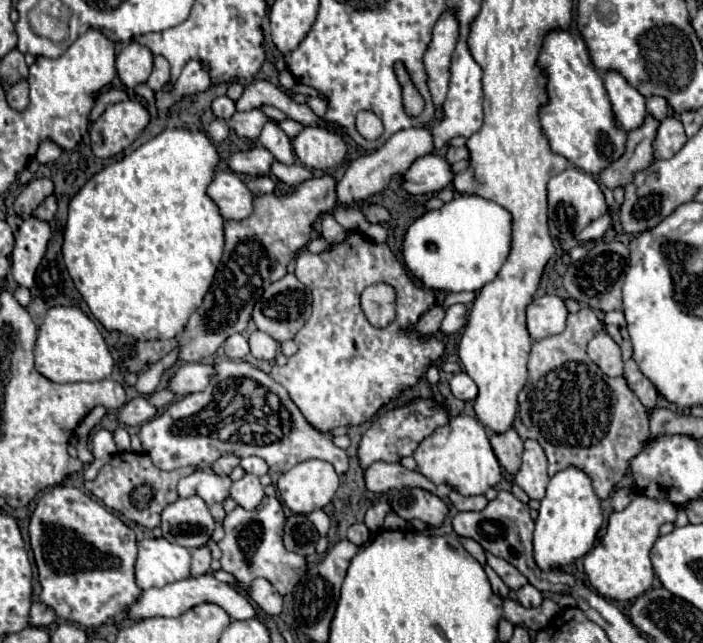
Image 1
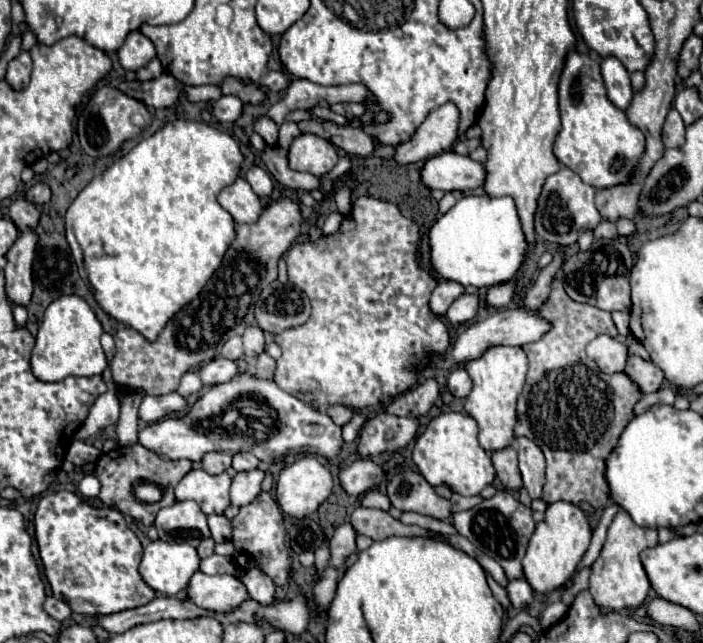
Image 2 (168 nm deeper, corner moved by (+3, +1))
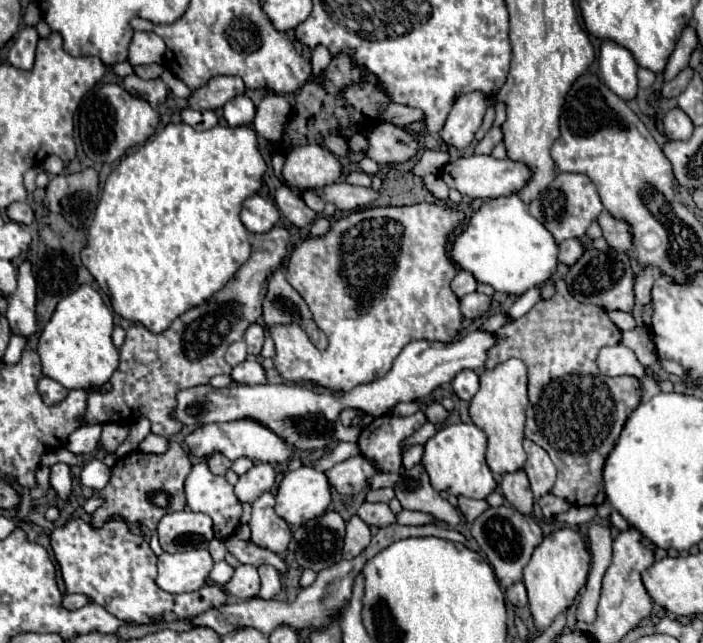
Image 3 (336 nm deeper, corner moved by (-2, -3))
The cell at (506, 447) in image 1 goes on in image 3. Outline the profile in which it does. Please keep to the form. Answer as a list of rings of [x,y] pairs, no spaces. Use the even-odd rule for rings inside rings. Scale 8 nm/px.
[[[523,470],[513,472],[513,474],[505,474],[501,478],[501,492],[505,496],[505,500],[521,514],[531,514],[533,512],[533,492],[529,488],[529,480],[527,474]]]

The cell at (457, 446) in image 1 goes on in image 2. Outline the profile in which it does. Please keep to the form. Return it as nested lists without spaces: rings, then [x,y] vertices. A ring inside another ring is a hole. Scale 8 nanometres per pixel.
[[[446,412],[436,416],[426,430],[416,438],[412,460],[428,484],[446,484],[452,492],[462,496],[476,496],[484,486],[492,484],[496,472],[490,454],[478,442],[478,424],[472,416],[460,412]]]

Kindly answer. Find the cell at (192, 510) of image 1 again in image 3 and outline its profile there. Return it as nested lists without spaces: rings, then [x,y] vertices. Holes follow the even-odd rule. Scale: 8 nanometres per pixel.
[[[189,508],[181,512],[169,512],[161,518],[159,542],[165,552],[185,552],[193,548],[207,548],[213,540],[213,524],[207,514],[191,512]]]

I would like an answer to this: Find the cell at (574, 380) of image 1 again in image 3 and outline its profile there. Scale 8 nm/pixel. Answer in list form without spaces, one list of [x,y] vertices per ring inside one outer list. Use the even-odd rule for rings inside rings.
[[[563,280],[555,282],[557,294],[551,300],[537,302],[525,316],[519,320],[507,322],[501,326],[495,336],[495,346],[489,348],[483,370],[493,370],[497,364],[519,358],[527,366],[527,386],[529,386],[529,406],[527,406],[527,426],[525,438],[539,444],[551,456],[557,466],[557,482],[551,492],[559,498],[565,498],[573,506],[601,504],[605,500],[603,492],[603,464],[609,452],[613,450],[625,420],[641,402],[641,382],[633,376],[609,378],[597,370],[595,356],[599,348],[607,344],[619,344],[621,330],[609,320],[603,308],[587,306],[577,302],[569,292]]]

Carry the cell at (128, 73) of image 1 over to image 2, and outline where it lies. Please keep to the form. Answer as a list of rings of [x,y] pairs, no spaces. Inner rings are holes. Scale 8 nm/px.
[[[138,30],[130,32],[130,36],[124,40],[124,44],[118,50],[118,60],[122,64],[124,70],[138,70],[142,66],[146,66],[152,58],[156,56],[154,44],[150,40],[146,40],[146,36],[142,36]]]

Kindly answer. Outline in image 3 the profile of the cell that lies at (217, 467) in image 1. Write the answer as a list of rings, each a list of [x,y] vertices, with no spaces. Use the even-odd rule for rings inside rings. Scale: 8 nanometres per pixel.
[[[223,454],[207,456],[207,464],[209,464],[209,470],[213,474],[225,474],[231,468],[231,460],[227,460]]]

